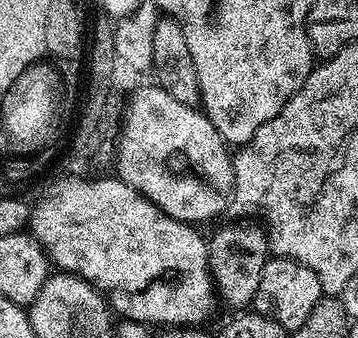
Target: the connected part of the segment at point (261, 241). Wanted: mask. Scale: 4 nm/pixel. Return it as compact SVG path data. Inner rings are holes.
M229 223L207 239L209 271L213 274L220 298L222 295L231 306L237 307L233 309L245 309L252 304L259 289L259 277L263 277L263 265L271 258L266 228L257 223Z

